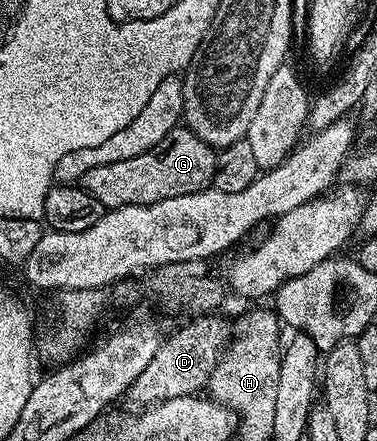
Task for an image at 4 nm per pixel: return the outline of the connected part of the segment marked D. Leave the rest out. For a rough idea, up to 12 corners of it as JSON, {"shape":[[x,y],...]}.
{"shape":[[198,315],[167,336],[125,400],[137,407],[207,388],[232,329]]}

